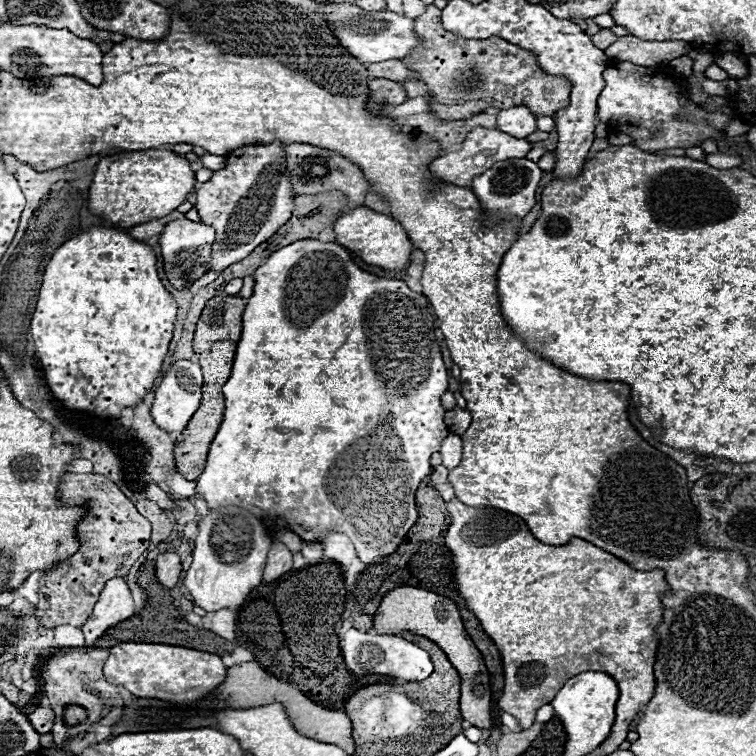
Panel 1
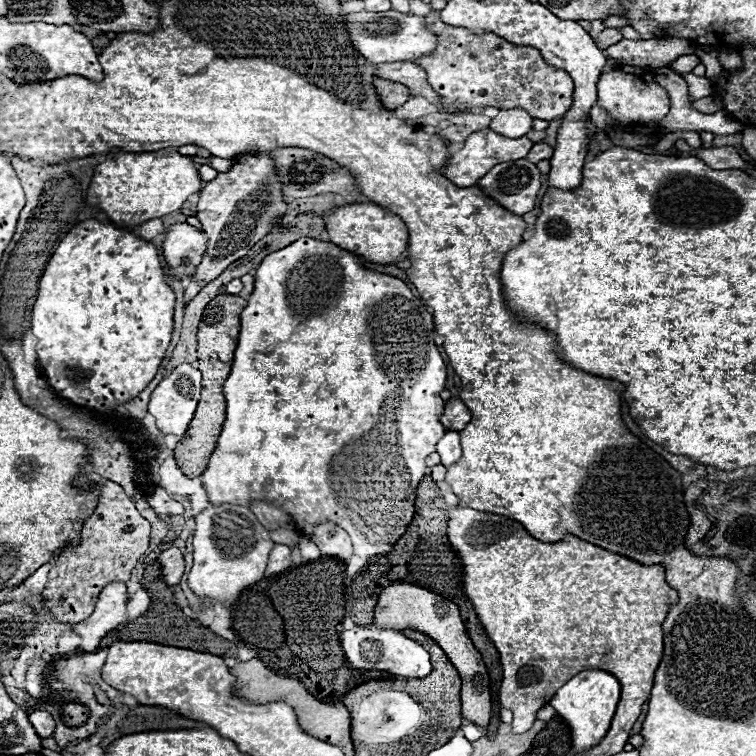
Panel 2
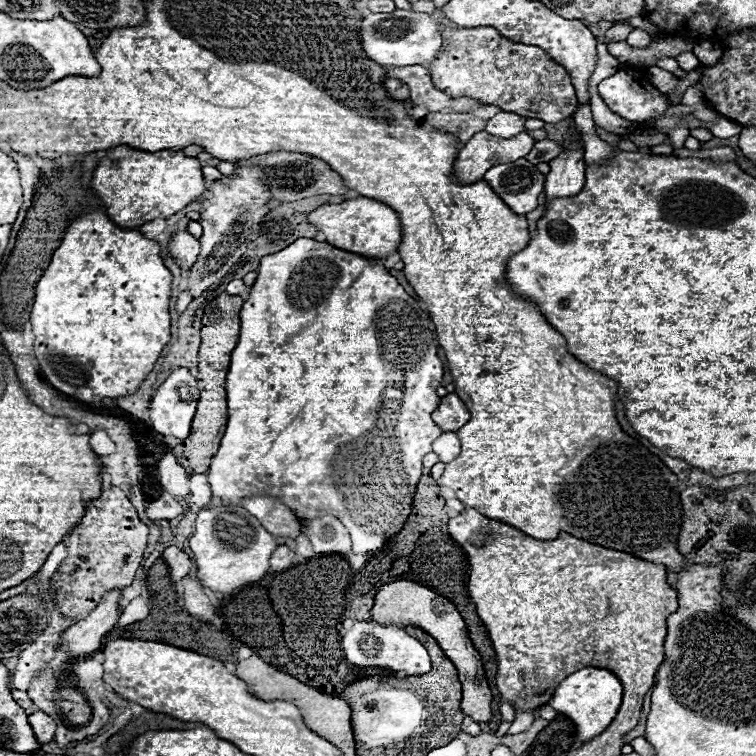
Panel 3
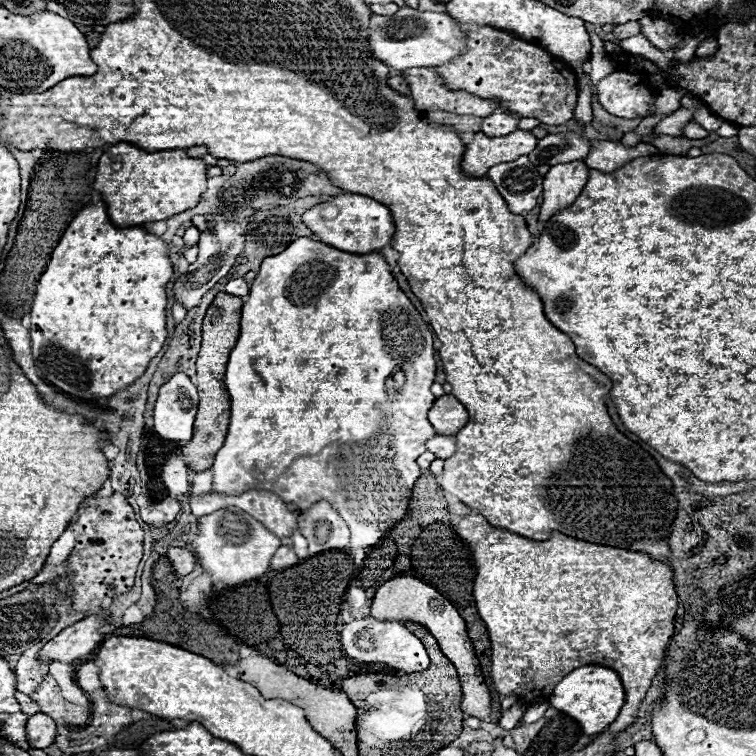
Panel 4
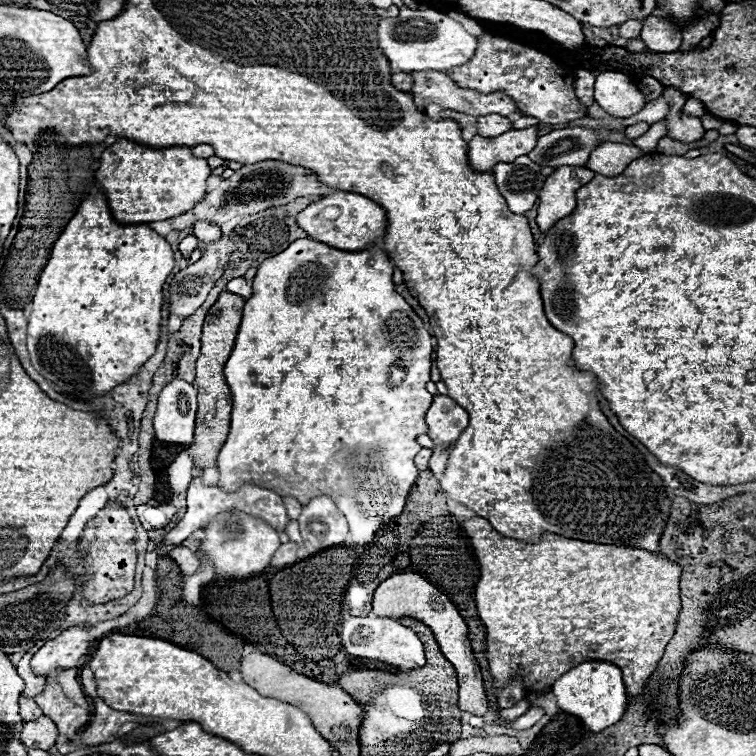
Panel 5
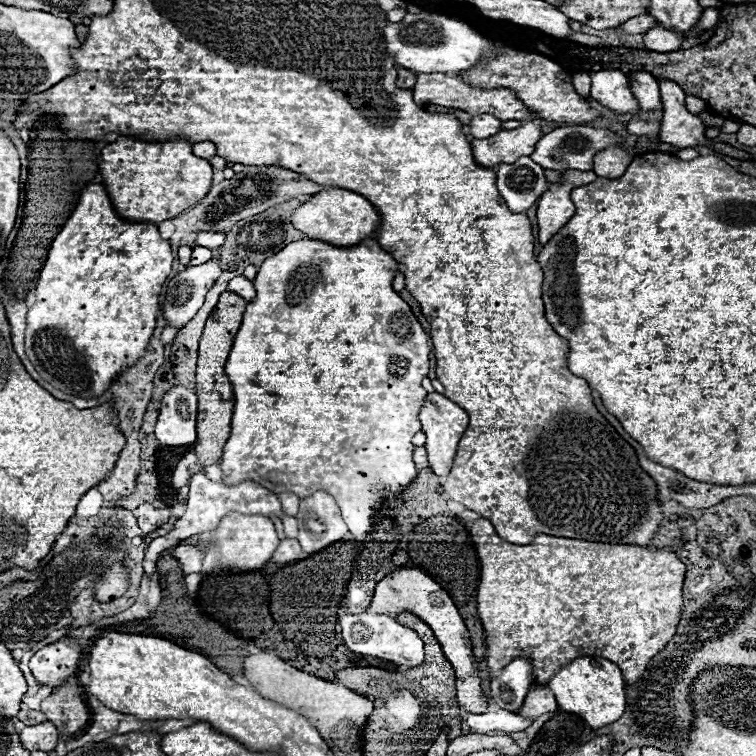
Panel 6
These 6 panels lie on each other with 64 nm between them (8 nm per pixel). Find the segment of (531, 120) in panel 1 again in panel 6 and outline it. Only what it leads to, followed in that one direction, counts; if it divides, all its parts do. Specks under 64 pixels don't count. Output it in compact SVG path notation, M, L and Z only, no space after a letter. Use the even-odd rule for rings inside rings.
M478 114L472 118L472 134L474 138L488 138L488 136L494 136L502 130L502 120L490 116L490 114Z

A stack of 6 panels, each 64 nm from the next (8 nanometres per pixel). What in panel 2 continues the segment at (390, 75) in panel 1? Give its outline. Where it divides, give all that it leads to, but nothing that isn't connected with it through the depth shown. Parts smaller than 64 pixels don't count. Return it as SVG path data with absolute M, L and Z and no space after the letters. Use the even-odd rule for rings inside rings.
M382 62L382 66L374 66L376 76L392 82L402 82L410 88L412 96L424 96L428 102L432 102L436 108L440 108L440 98L438 94L430 88L426 80L426 72L412 64L412 62Z

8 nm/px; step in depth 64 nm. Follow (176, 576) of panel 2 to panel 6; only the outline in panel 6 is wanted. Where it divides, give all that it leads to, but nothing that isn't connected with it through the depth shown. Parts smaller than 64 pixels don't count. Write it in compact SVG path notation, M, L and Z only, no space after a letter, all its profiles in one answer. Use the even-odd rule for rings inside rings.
M180 544L180 546L174 548L172 556L180 562L184 574L194 574L194 572L200 572L200 568L202 568L202 556L204 556L204 552L200 548L196 548L196 546L184 546L184 544Z

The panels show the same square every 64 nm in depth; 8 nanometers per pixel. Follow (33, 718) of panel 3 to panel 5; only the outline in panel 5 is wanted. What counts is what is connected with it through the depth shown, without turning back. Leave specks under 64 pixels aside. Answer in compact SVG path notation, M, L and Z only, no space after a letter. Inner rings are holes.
M40 716L32 722L26 722L20 732L20 740L24 742L24 746L38 748L38 750L52 748L56 742L56 736L58 736L58 728L48 716Z

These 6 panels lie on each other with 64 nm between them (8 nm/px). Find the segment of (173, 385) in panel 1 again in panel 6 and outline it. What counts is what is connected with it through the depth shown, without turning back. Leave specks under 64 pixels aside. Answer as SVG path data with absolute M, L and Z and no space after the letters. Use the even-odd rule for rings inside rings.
M174 386L160 402L156 438L162 446L188 446L196 442L196 394Z

